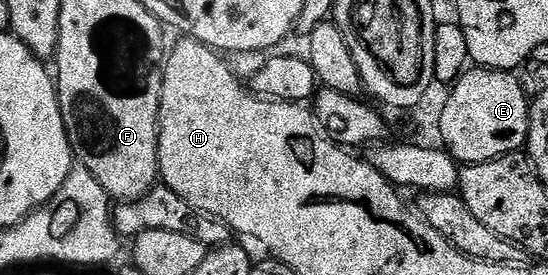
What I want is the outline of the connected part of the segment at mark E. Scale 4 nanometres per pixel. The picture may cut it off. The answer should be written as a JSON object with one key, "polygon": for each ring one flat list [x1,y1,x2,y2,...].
{"polygon":[[472,67,451,86,442,112,439,140,461,166,508,157,527,146,530,97,524,94,516,76,515,72,503,69]]}

